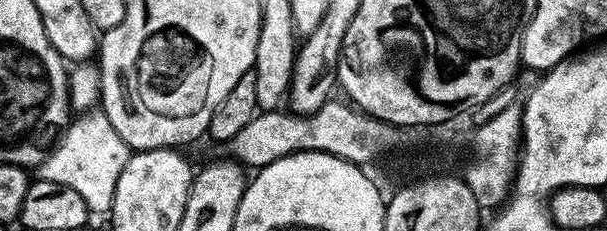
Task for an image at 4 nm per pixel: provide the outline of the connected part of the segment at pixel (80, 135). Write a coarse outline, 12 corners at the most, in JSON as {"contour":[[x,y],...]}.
{"contour":[[94,108],[37,177],[109,215],[131,149]]}

